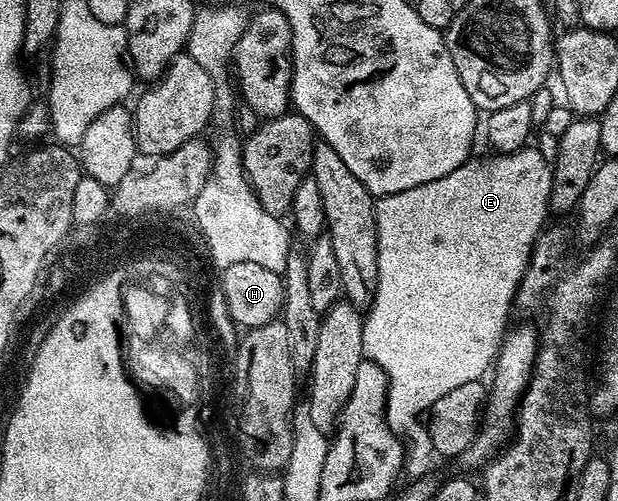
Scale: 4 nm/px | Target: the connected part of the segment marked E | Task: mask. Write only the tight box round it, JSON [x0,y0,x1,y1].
[362,145,552,481]

